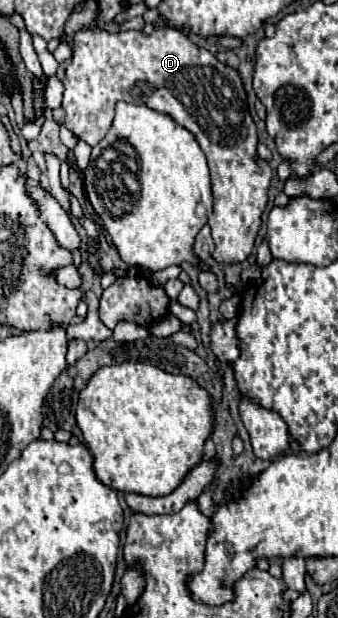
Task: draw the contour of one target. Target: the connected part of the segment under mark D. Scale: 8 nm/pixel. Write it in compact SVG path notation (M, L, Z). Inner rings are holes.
M90 24L80 28L74 36L66 36L62 32L60 40L72 46L72 60L62 80L64 82L62 108L66 112L64 126L86 144L96 146L106 136L112 124L114 104L118 100L132 104L146 104L152 110L172 116L174 122L178 122L196 136L210 166L214 214L208 218L208 226L212 228L212 238L216 244L212 258L220 264L244 262L252 254L262 222L260 216L268 204L268 188L274 172L268 166L268 162L260 160L256 154L258 134L256 134L256 124L246 106L246 92L240 74L234 68L218 62L214 54L210 54L206 48L196 46L184 32L172 26L158 26L152 30L152 34L144 34L136 30L108 34L96 24Z

